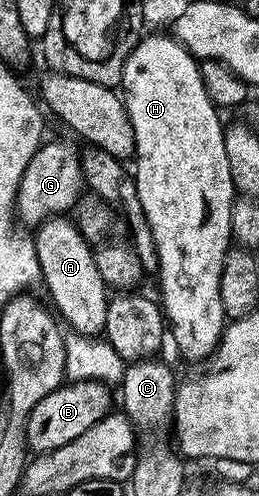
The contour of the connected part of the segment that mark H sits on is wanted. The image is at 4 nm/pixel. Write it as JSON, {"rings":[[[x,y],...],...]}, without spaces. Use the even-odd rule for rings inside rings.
{"rings":[[[170,33],[150,34],[141,38],[125,60],[121,83],[135,136],[133,177],[137,196],[141,196],[141,208],[145,208],[145,216],[157,244],[157,277],[159,290],[163,293],[161,309],[169,327],[170,341],[171,338],[175,341],[181,357],[202,363],[210,359],[219,347],[225,327],[221,268],[227,259],[227,251],[233,246],[231,213],[237,193],[225,154],[225,122],[219,119],[220,111],[209,100],[205,84],[201,84],[199,62]]]}

